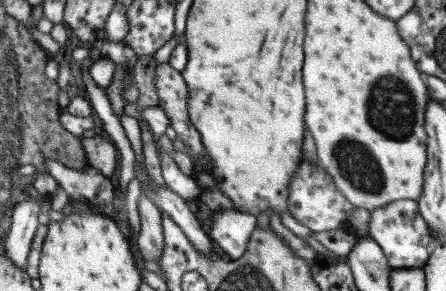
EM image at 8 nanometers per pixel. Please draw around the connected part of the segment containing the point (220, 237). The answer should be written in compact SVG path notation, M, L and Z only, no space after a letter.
M226 208L210 216L213 223L207 231L209 237L217 243L222 253L229 255L230 260L237 260L247 248L249 236L258 223L257 217Z

